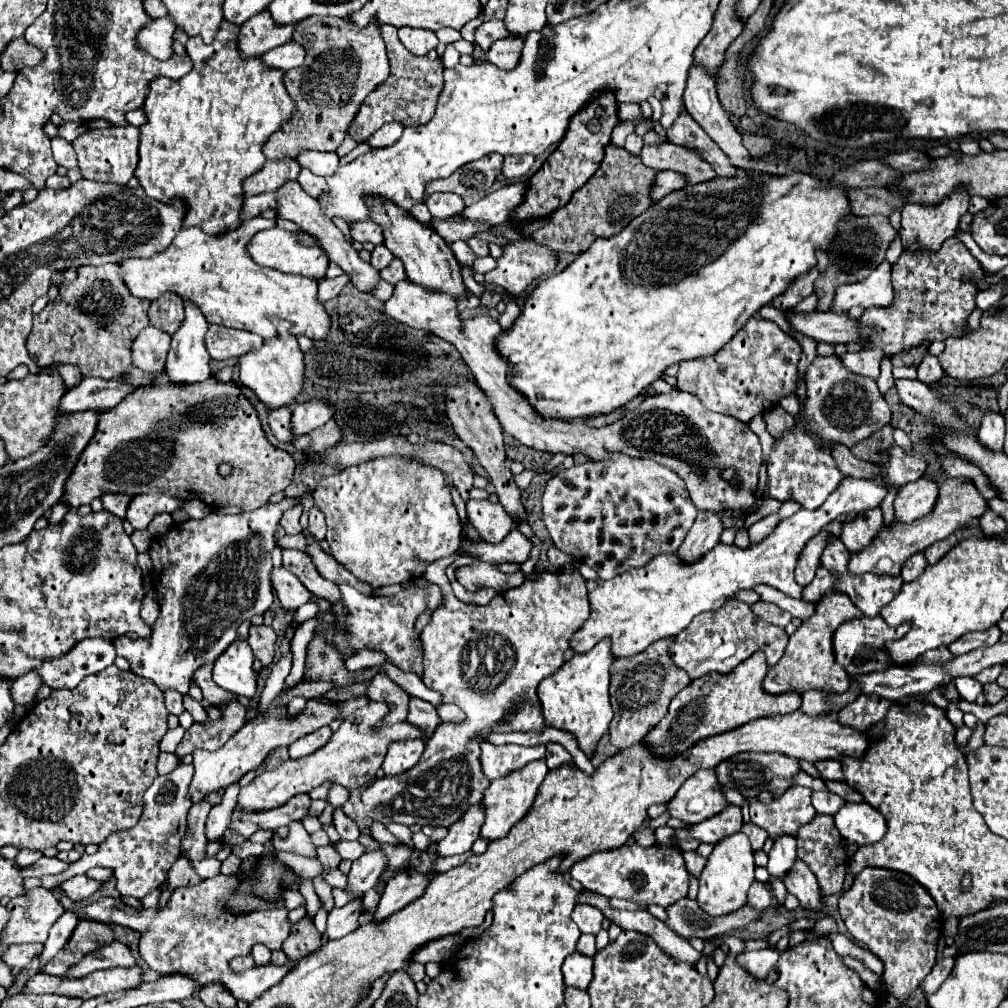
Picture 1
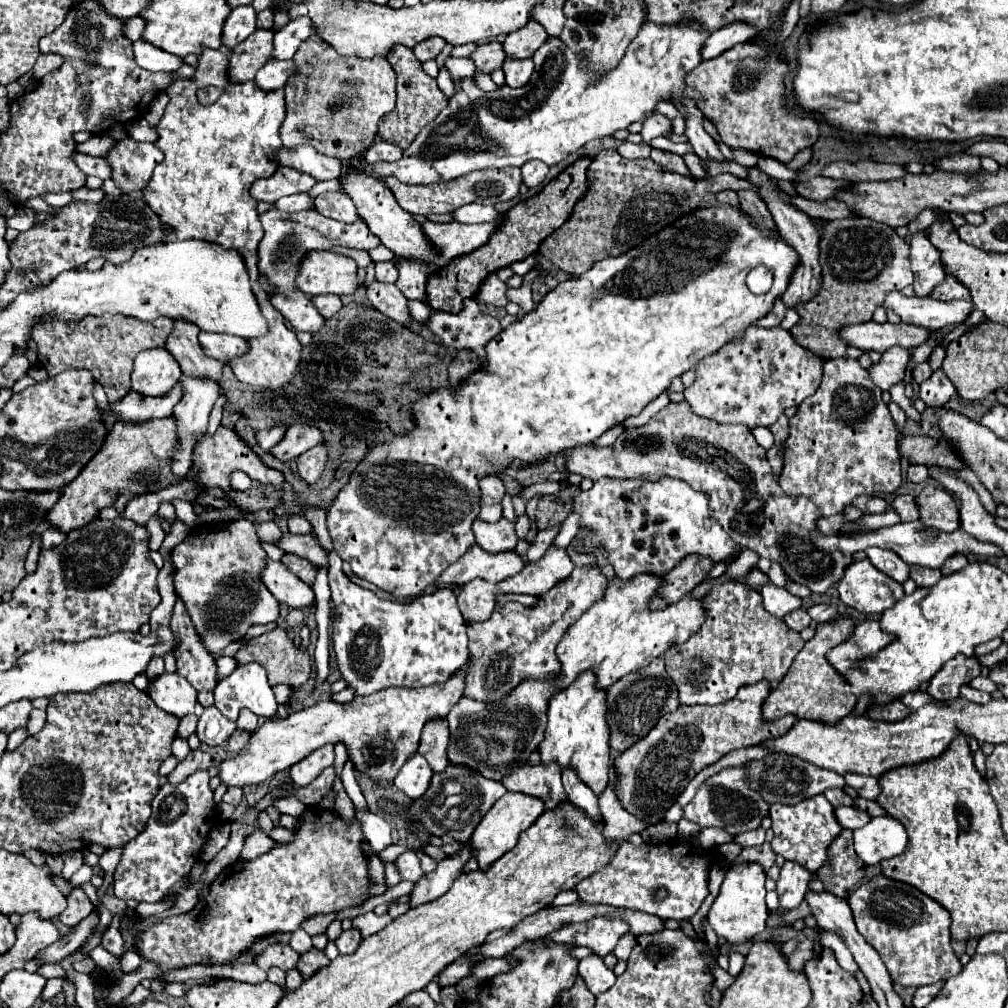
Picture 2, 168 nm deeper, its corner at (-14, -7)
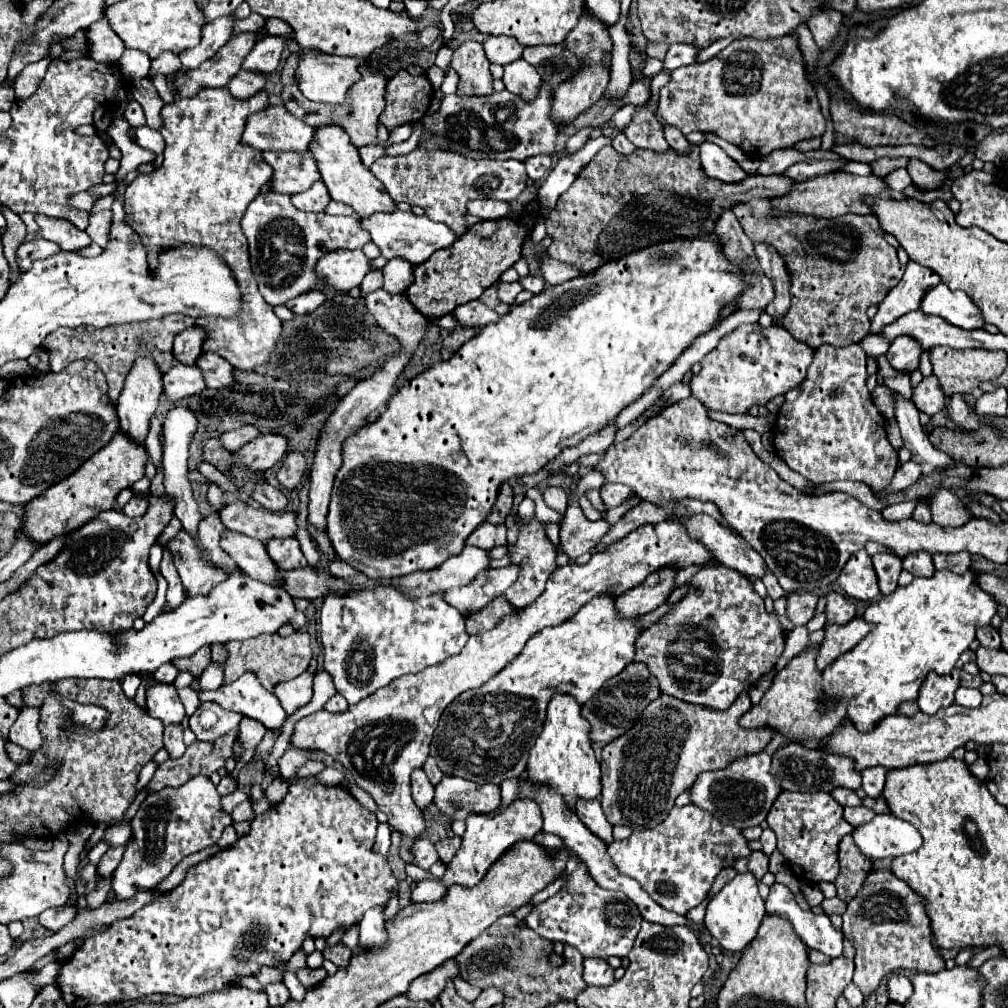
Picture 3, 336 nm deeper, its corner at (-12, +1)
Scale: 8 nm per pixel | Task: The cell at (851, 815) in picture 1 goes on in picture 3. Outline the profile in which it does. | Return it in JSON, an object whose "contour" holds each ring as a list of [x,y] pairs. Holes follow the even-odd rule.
{"contour":[[[876,814],[870,822],[856,826],[852,838],[868,858],[896,858],[920,848],[922,836],[910,824],[894,814]]]}

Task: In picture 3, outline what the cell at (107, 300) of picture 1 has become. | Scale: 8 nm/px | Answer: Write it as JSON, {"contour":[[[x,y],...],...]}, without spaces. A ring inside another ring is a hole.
{"contour":[[[168,314],[158,320],[146,320],[138,324],[116,324],[106,328],[92,328],[92,326],[78,326],[78,328],[58,328],[56,332],[48,334],[42,342],[42,348],[50,356],[50,368],[52,372],[62,372],[70,362],[86,358],[94,360],[98,368],[104,372],[108,382],[108,396],[116,404],[120,390],[124,386],[126,374],[132,368],[132,362],[138,356],[152,356],[162,372],[168,372],[174,362],[172,354],[172,342],[176,334],[180,334],[184,328],[190,328],[194,320],[188,320],[188,316],[180,314]]]}

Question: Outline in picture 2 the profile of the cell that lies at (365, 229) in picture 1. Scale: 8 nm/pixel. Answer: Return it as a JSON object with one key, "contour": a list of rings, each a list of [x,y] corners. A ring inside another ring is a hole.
{"contour":[[[272,204],[268,212],[260,214],[260,222],[264,228],[264,236],[258,244],[258,270],[262,276],[268,278],[270,294],[300,290],[296,284],[298,268],[306,258],[306,254],[312,250],[332,250],[334,246],[344,246],[344,248],[358,248],[368,252],[380,246],[380,240],[368,230],[368,226],[360,218],[352,224],[344,224],[324,218],[316,210],[304,210],[294,214],[278,212],[278,208],[274,208]]]}

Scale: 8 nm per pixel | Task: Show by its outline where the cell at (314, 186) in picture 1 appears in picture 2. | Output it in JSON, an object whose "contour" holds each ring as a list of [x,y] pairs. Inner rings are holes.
{"contour":[[[324,192],[324,194],[316,196],[314,204],[316,204],[316,210],[326,218],[332,218],[338,222],[358,220],[356,206],[344,192]]]}

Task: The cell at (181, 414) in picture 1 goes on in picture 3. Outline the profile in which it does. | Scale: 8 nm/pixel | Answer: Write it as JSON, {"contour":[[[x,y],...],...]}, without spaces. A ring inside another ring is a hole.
{"contour":[[[116,432],[116,436],[104,448],[100,448],[100,452],[92,456],[92,460],[86,460],[72,476],[68,476],[68,480],[54,484],[52,488],[48,488],[48,492],[40,494],[26,506],[24,534],[28,534],[38,544],[46,544],[52,538],[64,536],[72,528],[78,528],[78,524],[92,520],[98,512],[110,510],[118,492],[130,488],[144,476],[146,462],[148,452],[144,444],[138,444],[124,432]]]}

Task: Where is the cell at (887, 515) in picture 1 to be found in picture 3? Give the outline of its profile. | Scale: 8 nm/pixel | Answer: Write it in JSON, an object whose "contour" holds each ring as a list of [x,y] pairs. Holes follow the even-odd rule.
{"contour":[[[912,554],[904,558],[904,570],[908,570],[914,576],[932,576],[934,574],[934,566],[932,566],[932,558],[926,554]]]}

